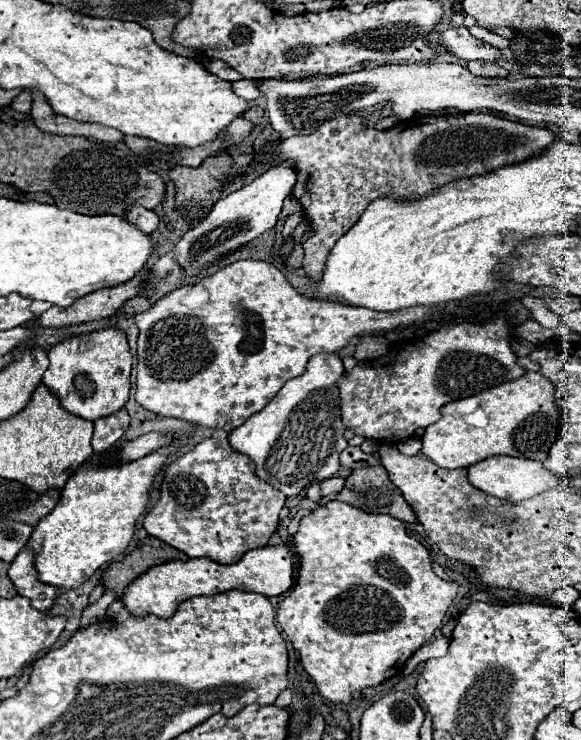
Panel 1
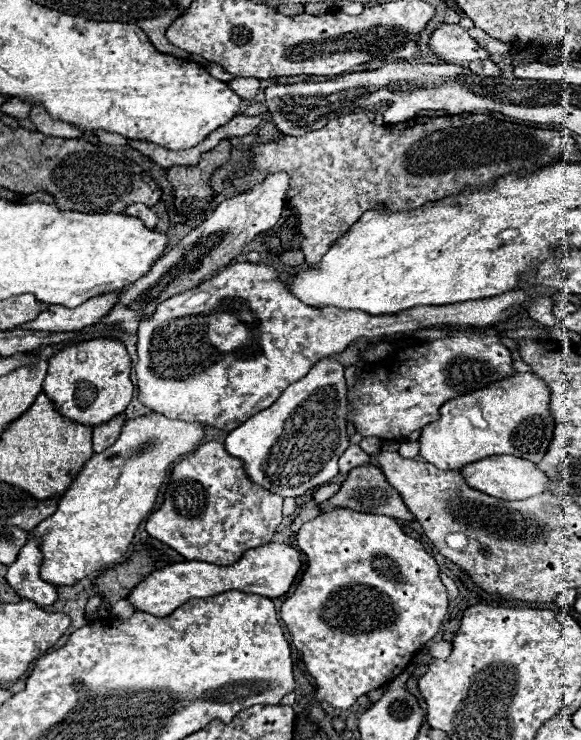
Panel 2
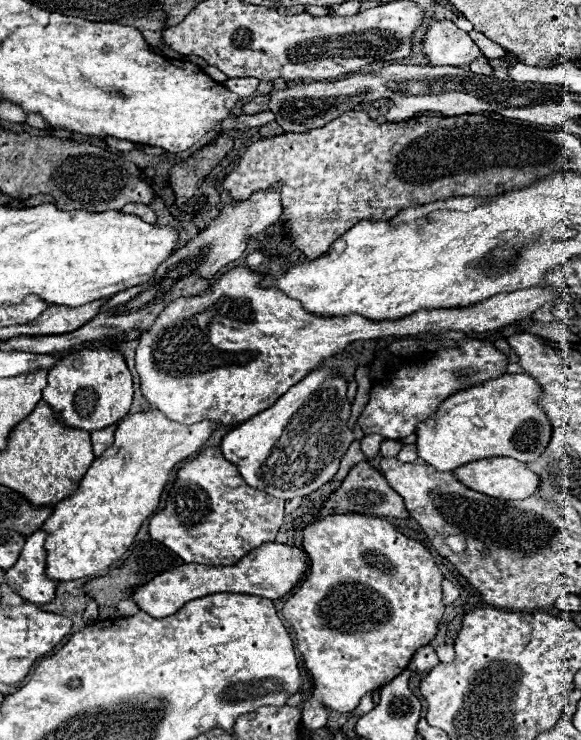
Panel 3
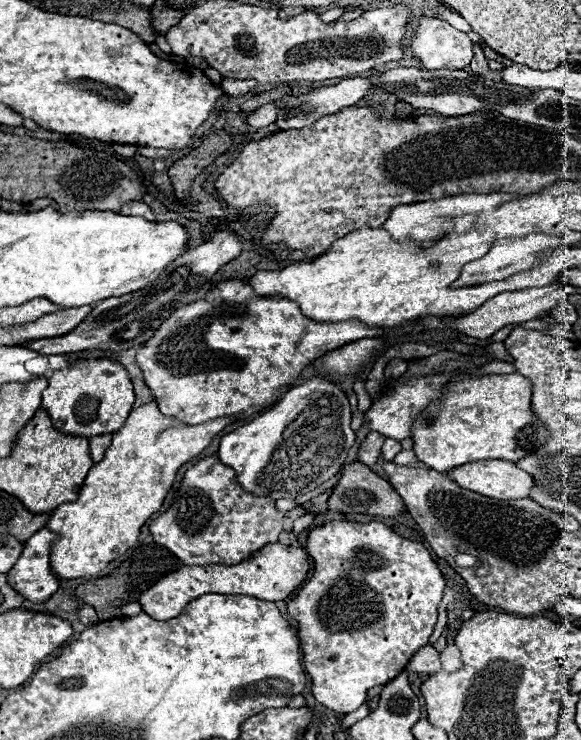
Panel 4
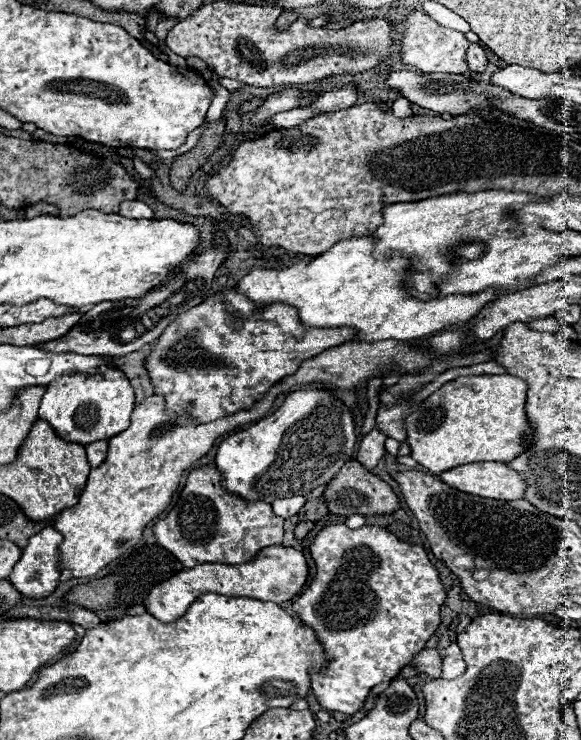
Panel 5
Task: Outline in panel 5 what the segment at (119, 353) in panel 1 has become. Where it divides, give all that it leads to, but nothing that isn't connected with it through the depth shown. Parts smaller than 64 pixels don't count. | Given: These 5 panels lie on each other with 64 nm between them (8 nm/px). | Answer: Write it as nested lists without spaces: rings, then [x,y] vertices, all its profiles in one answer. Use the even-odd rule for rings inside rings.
[[[98,370],[98,374],[74,374],[74,378],[58,378],[54,386],[46,388],[46,394],[38,410],[38,418],[48,422],[62,440],[88,446],[98,440],[110,440],[116,434],[124,432],[126,426],[130,426],[132,410],[134,410],[134,390],[128,378],[124,376],[124,372],[122,370]]]

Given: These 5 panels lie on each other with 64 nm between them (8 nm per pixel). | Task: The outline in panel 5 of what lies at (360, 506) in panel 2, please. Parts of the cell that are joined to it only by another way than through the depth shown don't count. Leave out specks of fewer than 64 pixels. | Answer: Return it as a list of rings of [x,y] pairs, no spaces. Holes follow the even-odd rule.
[[[350,460],[346,462],[340,472],[328,482],[324,494],[322,494],[328,510],[332,514],[338,514],[338,516],[352,516],[352,514],[390,514],[394,510],[400,508],[400,502],[394,494],[394,490],[384,482],[380,480],[378,476],[370,474],[362,464],[358,464],[356,460]]]

